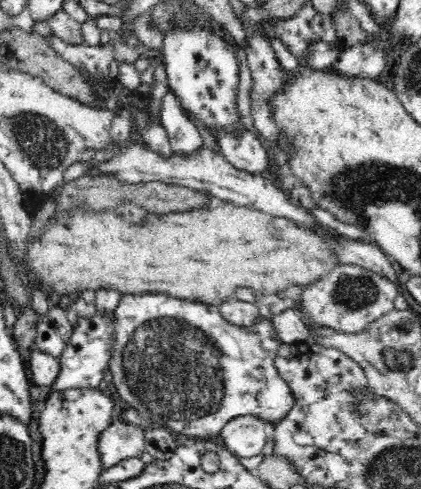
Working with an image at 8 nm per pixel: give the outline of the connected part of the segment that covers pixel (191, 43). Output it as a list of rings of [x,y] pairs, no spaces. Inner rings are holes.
[[[194,28],[191,31],[174,31],[165,36],[162,54],[167,82],[169,82],[171,89],[176,91],[176,96],[179,96],[179,99],[183,102],[190,118],[196,117],[198,119],[196,123],[201,123],[205,127],[211,125],[234,125],[236,128],[243,128],[237,123],[235,103],[237,82],[239,81],[237,58],[233,48],[228,43],[225,43],[222,37],[210,33],[210,31],[199,30],[199,28]]]

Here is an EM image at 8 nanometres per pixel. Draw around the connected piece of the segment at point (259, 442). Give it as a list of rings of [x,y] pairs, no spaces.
[[[255,414],[237,416],[226,423],[221,430],[225,446],[234,456],[254,457],[262,452],[266,445],[266,424],[270,419]]]

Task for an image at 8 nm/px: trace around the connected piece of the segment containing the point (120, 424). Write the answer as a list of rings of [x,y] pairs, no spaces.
[[[121,414],[101,434],[100,451],[105,458],[106,469],[123,459],[139,457],[144,451],[144,433],[140,425],[127,423]]]

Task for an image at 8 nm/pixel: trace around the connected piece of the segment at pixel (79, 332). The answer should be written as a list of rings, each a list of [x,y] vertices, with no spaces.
[[[94,303],[92,316],[78,315],[76,326],[71,329],[66,348],[59,357],[60,374],[53,386],[50,387],[50,391],[58,388],[86,388],[86,386],[96,388],[100,386],[104,376],[110,374],[110,371],[112,373],[113,354],[117,350],[117,332],[118,320],[115,311],[112,312],[112,316],[106,312],[98,312]]]

